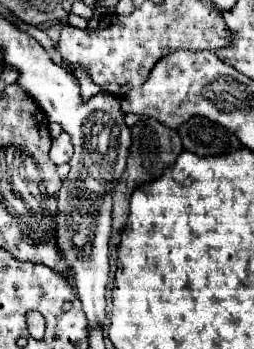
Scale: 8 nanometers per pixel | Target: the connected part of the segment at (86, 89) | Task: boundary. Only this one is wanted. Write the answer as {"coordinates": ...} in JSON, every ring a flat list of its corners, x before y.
{"coordinates":[[78,69,76,73,78,73,78,75,76,75,76,79,78,79,78,83,80,83,82,99,84,99,84,101,88,101,90,97,94,97,94,95,100,91,100,87,98,87,98,85,94,85,94,83,90,81,90,77,88,77,82,69]]}

